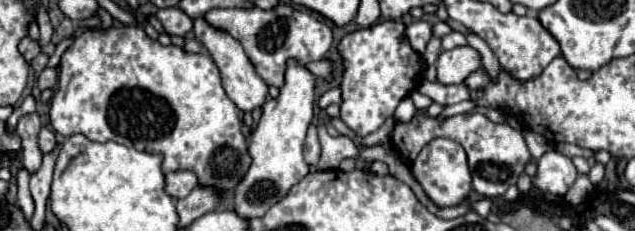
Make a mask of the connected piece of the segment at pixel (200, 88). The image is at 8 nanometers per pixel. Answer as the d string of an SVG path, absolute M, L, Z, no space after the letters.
M110 26L110 28L88 28L86 32L82 32L78 38L74 38L72 46L62 54L60 60L60 78L58 78L58 90L50 100L50 124L52 128L62 134L62 136L74 136L74 134L84 134L90 140L96 142L106 142L106 140L114 140L118 144L128 146L128 142L142 152L148 154L162 154L164 162L162 162L162 170L164 172L176 172L176 170L192 170L198 174L200 184L202 186L216 186L224 192L232 192L234 186L244 178L244 172L250 168L252 158L248 156L248 142L240 132L240 114L236 104L226 96L222 82L220 82L220 72L214 64L214 60L208 54L192 54L186 52L182 46L162 46L158 40L152 40L142 26Z

